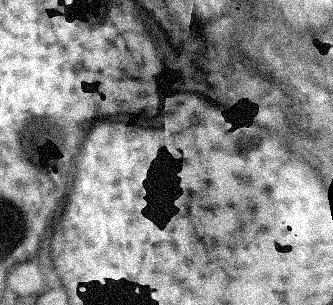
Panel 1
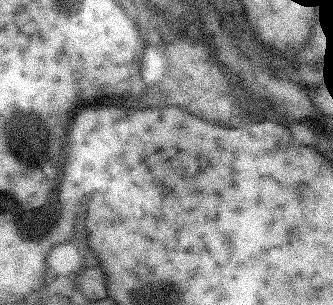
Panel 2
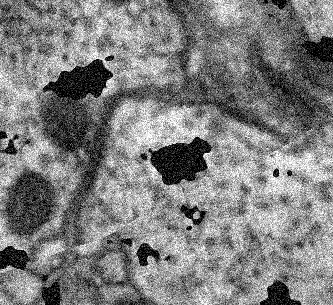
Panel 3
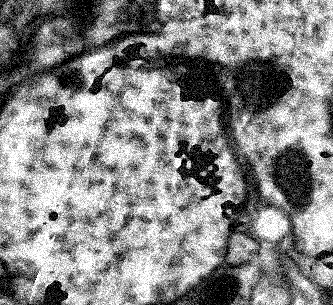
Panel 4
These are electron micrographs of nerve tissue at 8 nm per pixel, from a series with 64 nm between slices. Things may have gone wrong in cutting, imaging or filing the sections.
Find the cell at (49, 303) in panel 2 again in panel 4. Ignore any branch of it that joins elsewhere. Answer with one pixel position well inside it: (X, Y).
(269, 304)

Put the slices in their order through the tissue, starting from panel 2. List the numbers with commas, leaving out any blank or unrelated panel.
2, 3, 1, 4

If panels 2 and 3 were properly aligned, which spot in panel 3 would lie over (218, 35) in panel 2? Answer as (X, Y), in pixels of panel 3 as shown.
(263, 35)

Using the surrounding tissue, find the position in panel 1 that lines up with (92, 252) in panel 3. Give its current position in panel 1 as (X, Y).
(33, 290)

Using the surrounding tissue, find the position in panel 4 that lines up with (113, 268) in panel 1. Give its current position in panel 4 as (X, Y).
(184, 210)

